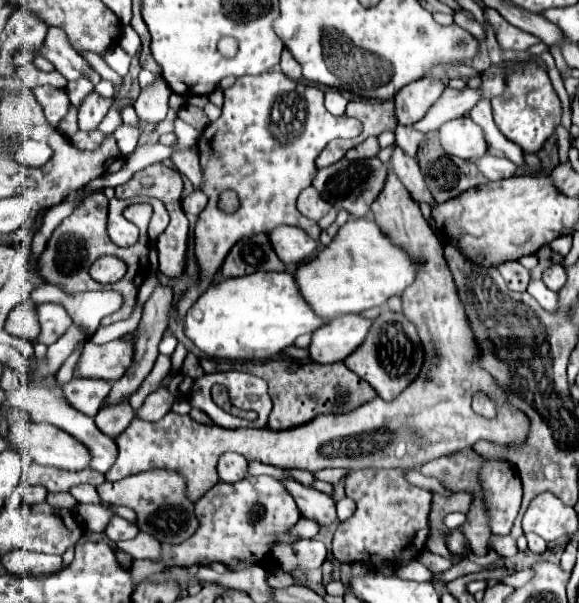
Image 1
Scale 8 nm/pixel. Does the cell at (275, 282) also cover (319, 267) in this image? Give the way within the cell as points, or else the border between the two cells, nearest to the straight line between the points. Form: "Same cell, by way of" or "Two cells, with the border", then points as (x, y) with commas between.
Two cells, with the border (293, 270), (298, 288), (301, 290), (305, 301), (312, 305), (315, 313), (328, 320)

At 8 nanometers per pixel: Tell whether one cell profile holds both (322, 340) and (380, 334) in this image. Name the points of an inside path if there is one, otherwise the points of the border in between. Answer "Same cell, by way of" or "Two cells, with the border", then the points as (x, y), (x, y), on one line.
Two cells, with the border (345, 362), (345, 359), (351, 353), (356, 352), (364, 344), (369, 331), (372, 329), (373, 321)

